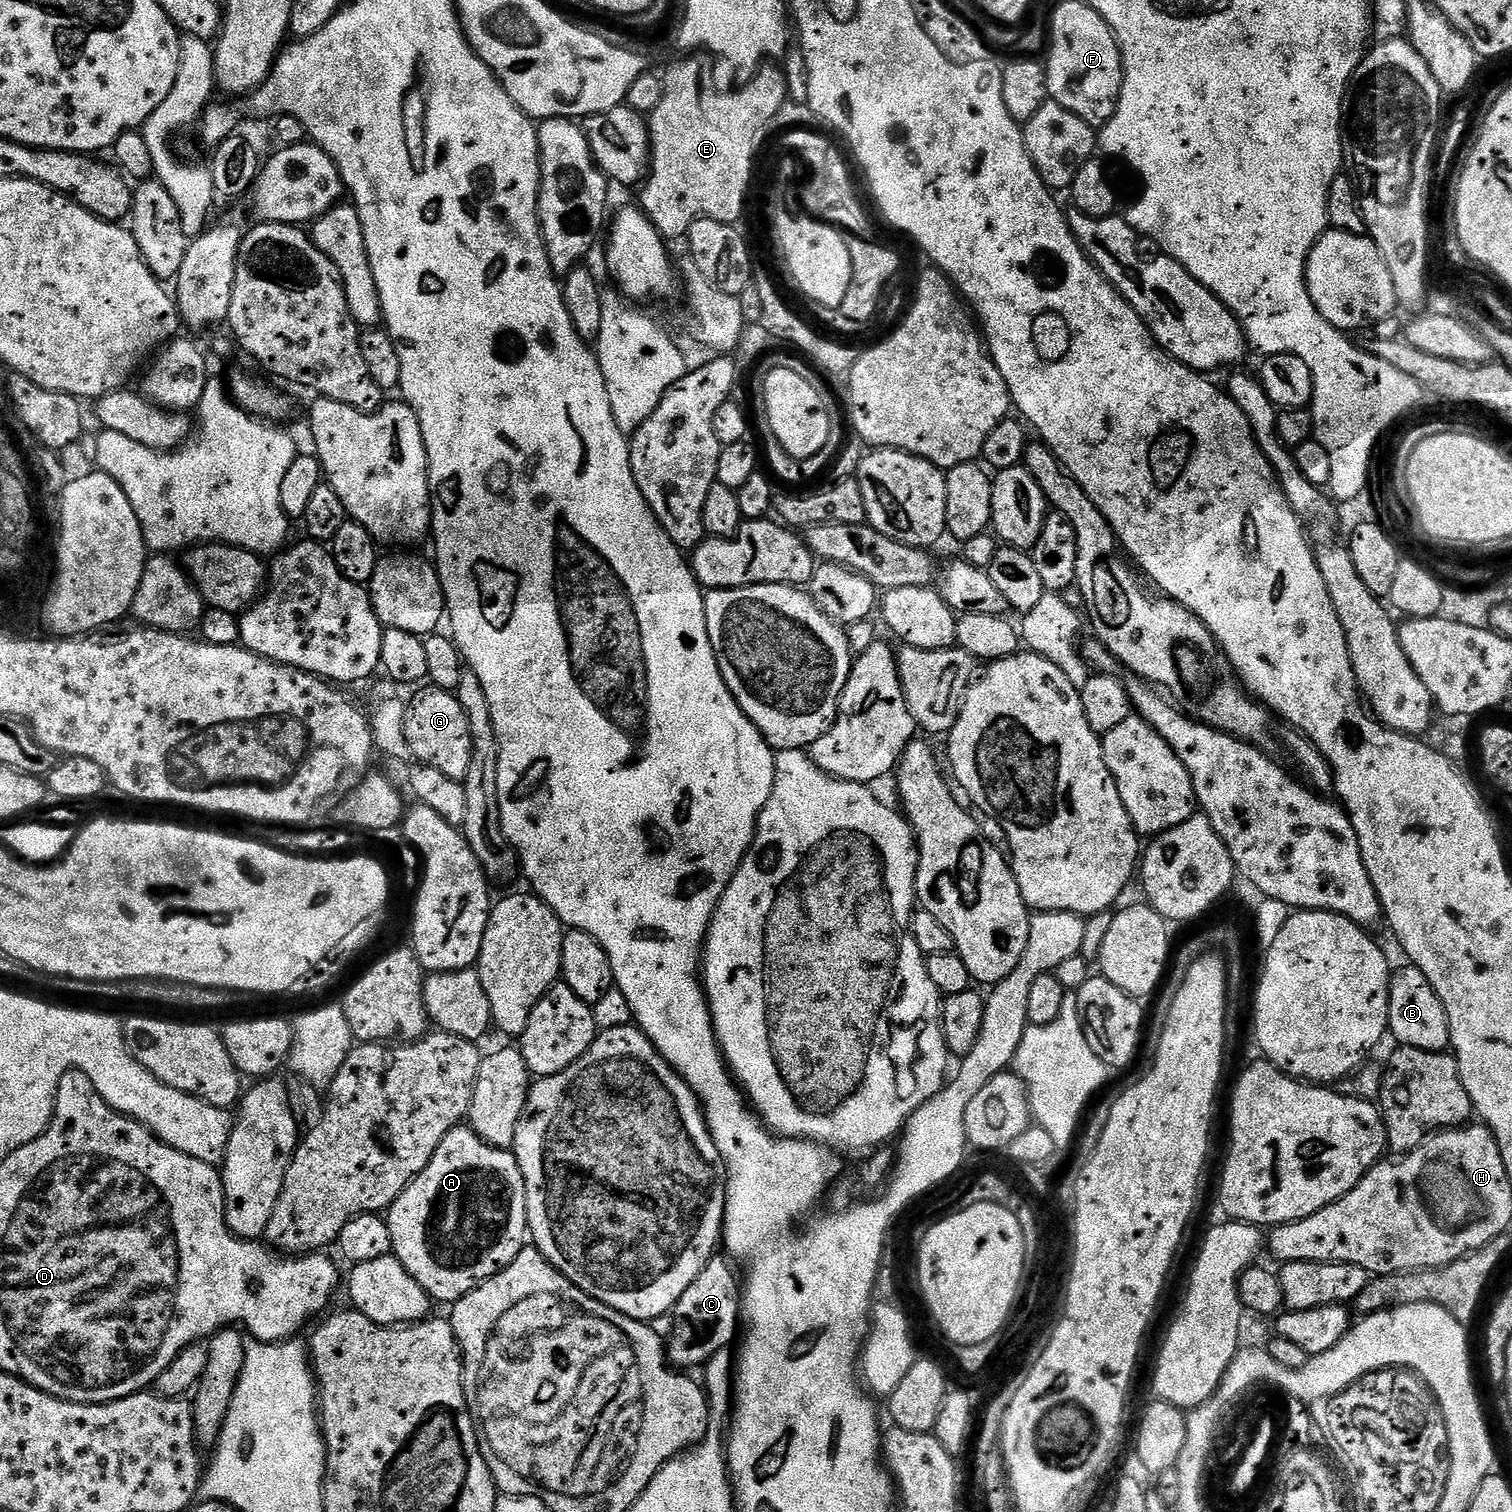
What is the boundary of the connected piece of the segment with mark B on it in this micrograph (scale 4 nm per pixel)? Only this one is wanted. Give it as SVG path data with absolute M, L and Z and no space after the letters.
M1405 966L1391 973L1388 982L1388 1032L1397 1045L1431 1052L1448 1052L1452 1046L1446 1010L1420 968Z

